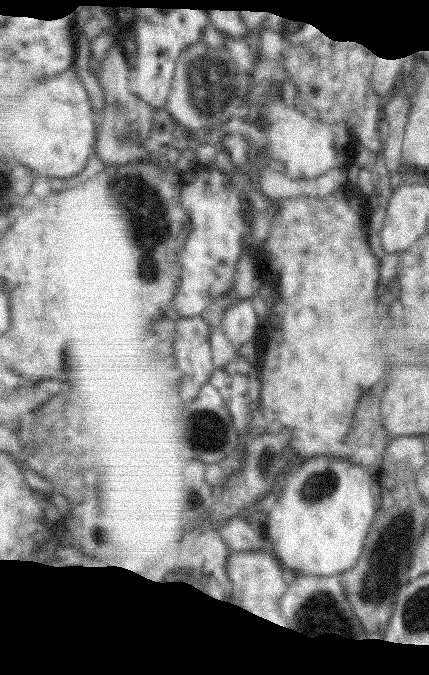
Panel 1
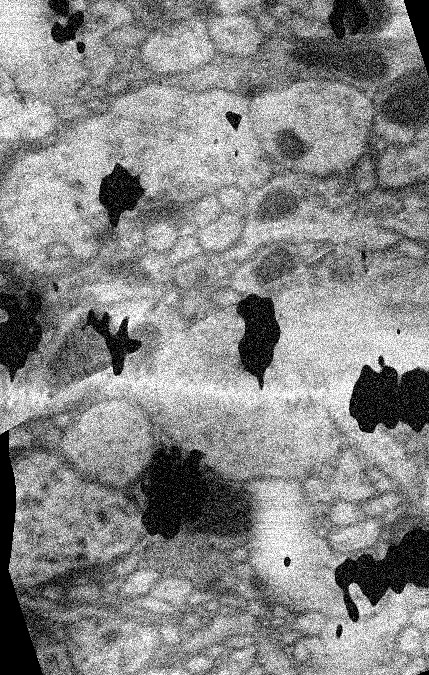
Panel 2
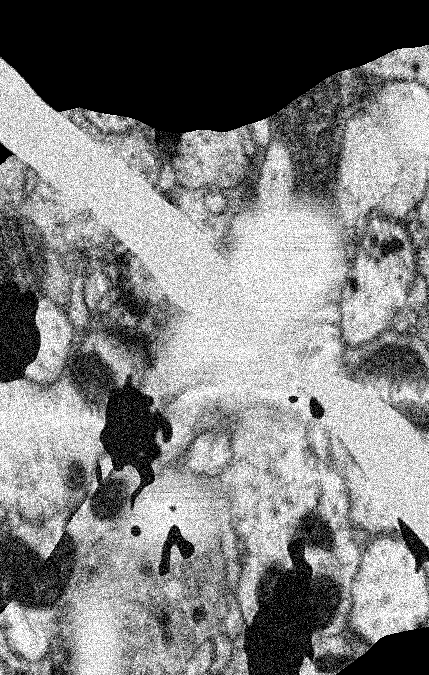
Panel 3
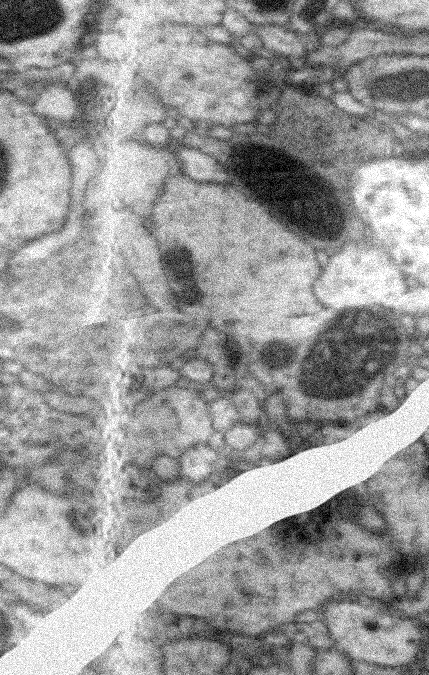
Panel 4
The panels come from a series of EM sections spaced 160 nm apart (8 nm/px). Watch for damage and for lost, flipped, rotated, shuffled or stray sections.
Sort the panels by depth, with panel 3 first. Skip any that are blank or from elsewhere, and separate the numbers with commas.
3, 4, 2, 1

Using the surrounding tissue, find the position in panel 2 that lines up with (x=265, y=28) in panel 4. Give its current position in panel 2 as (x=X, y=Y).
(x=272, y=639)

